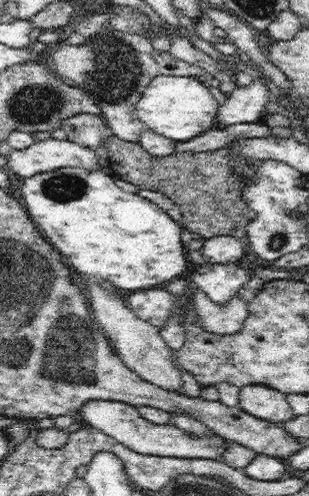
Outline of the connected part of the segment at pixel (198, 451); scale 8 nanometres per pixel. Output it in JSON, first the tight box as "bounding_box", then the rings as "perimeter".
{"bounding_box":[79,400,228,459],"perimeter":[[[90,400],[79,408],[82,423],[89,429],[102,431],[106,436],[115,438],[120,444],[144,455],[174,456],[183,459],[216,459],[223,457],[228,441],[209,431],[206,436],[188,434],[172,424],[154,424],[146,420],[135,406],[110,400]]]}

